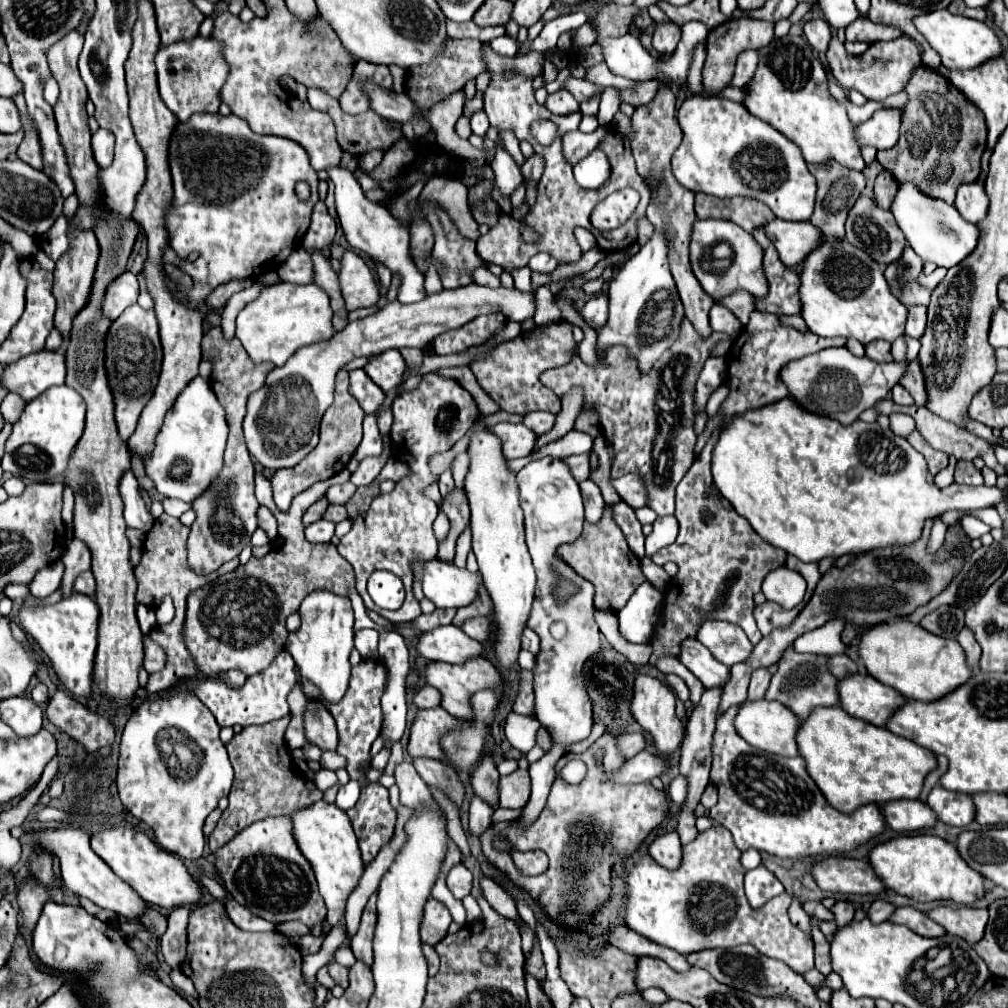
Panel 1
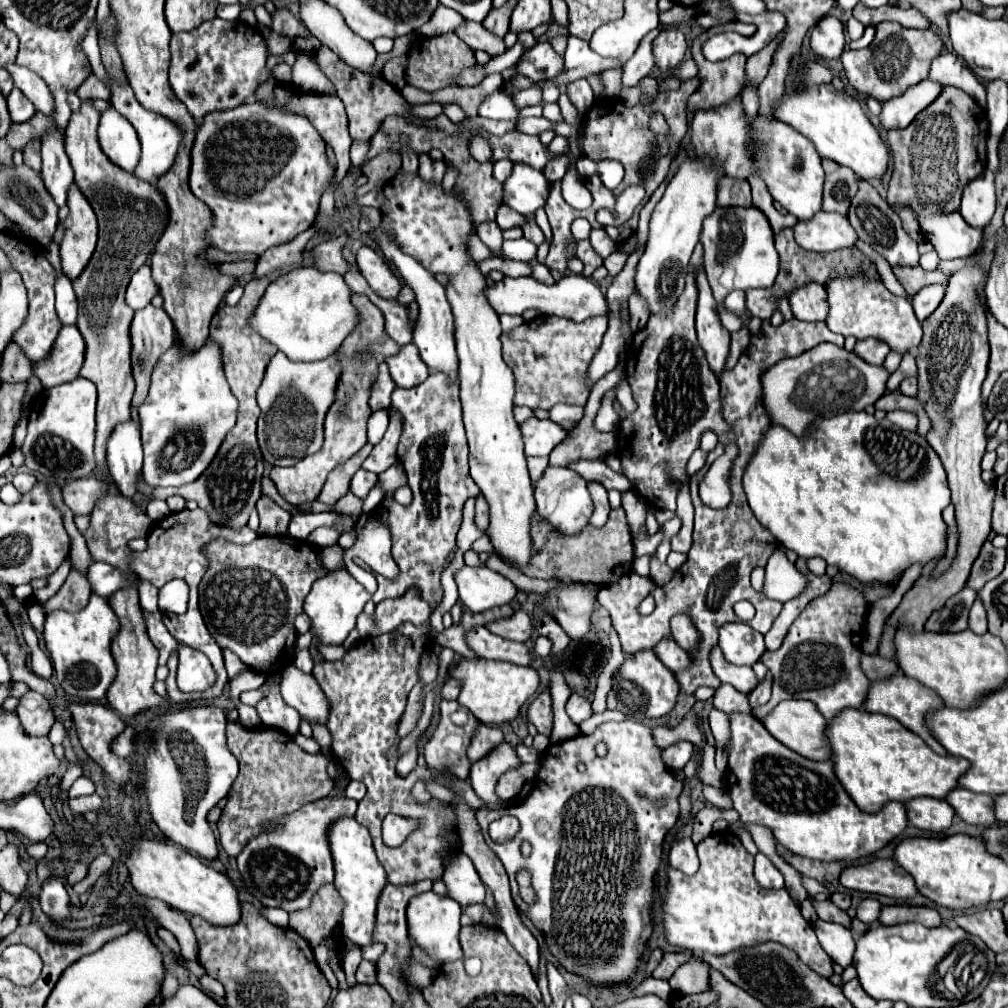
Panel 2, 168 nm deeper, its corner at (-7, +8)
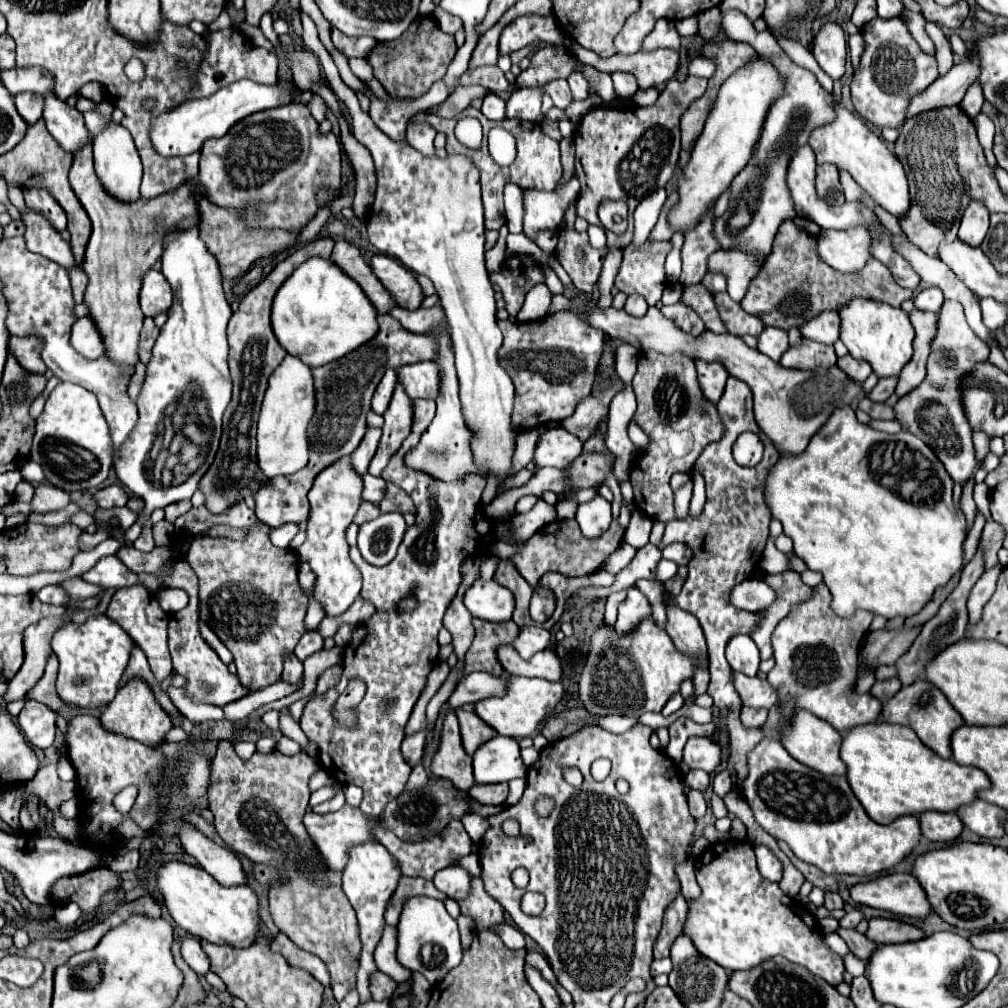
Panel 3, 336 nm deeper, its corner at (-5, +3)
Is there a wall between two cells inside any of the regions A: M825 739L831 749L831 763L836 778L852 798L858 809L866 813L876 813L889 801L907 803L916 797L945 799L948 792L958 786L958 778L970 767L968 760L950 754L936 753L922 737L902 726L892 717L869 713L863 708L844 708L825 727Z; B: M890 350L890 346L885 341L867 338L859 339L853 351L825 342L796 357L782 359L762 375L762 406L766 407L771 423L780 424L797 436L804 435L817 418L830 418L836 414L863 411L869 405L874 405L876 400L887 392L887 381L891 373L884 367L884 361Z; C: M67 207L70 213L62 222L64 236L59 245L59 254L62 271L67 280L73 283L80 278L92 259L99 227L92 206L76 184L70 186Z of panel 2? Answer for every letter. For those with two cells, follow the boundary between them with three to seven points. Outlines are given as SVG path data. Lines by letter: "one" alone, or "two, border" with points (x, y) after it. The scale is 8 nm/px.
A: one
B: two, border (854, 349), (857, 354), (868, 362), (883, 364)
C: one

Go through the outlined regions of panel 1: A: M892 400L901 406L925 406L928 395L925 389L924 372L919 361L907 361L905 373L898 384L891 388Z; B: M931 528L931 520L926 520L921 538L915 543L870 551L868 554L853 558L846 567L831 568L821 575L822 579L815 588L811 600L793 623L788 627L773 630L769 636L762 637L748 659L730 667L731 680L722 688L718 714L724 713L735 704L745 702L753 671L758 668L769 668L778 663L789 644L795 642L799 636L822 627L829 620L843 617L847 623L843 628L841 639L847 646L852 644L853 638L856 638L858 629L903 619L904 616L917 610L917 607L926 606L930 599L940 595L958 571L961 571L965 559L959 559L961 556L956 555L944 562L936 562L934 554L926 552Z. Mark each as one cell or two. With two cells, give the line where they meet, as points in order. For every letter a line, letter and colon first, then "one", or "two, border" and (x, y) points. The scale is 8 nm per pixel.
A: two, border (898, 384), (910, 395), (914, 403)
B: one

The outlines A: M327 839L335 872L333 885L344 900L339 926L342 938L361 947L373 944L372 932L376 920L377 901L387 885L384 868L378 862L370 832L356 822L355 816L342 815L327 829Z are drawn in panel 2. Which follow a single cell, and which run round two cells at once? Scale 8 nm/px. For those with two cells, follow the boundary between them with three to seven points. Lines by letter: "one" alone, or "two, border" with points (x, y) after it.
A: one

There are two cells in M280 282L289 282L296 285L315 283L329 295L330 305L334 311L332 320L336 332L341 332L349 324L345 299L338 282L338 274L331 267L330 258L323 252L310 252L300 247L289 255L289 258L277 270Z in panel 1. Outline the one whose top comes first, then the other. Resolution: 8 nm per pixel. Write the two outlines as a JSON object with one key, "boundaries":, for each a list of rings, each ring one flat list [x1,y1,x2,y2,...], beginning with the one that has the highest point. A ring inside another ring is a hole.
{"boundaries":[[[300,247,289,255,289,258,277,270,280,282,296,285,307,285,314,282,314,266,312,252]],[[312,252,312,263,314,266,314,283,325,290,325,294,329,295,330,305,334,311,332,320,333,328,336,332,341,332,349,324,347,321,347,310,345,299,338,282,338,274,331,267,330,258,326,257,323,252]]]}

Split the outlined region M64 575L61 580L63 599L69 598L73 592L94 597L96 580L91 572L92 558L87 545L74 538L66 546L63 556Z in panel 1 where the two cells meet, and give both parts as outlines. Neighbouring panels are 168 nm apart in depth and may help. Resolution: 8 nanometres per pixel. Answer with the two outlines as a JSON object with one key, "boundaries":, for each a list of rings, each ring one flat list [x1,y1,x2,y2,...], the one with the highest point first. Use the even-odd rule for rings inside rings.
{"boundaries":[[[74,538,66,546,63,556,60,558,64,563,64,575,61,580,63,599,73,594,74,580,84,571,89,571,92,565,91,552,87,545,80,539]],[[91,570,84,571,77,576,77,579,74,580,73,590,76,593,94,597,96,589,96,580]]]}

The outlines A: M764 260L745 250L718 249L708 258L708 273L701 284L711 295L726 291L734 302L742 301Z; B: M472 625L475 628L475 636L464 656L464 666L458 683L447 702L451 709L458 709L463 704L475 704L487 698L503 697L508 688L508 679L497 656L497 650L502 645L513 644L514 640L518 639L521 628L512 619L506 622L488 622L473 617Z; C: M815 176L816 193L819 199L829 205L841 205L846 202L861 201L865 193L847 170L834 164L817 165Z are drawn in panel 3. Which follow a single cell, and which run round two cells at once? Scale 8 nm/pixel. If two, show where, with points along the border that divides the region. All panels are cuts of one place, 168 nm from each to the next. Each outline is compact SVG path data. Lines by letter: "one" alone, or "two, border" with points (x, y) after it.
A: two, border (708, 273), (710, 271), (721, 273), (725, 279), (726, 290)
B: two, border (505, 676), (494, 675), (488, 671), (474, 670), (458, 682)
C: two, border (839, 169), (838, 178), (846, 201)

